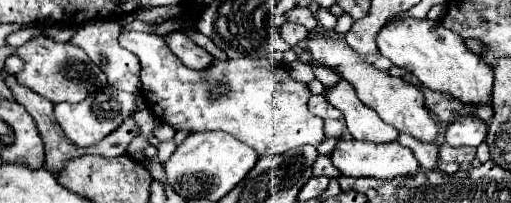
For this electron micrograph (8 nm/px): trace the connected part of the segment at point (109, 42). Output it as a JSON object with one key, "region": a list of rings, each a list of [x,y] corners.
{"region":[[[90,21],[84,23],[70,39],[70,43],[82,47],[86,51],[86,55],[102,67],[102,71],[108,75],[108,83],[120,91],[128,91],[128,93],[140,93],[142,81],[140,81],[140,61],[134,53],[126,51],[124,47],[120,47],[118,43],[118,35],[122,33],[122,27],[116,21]]]}

